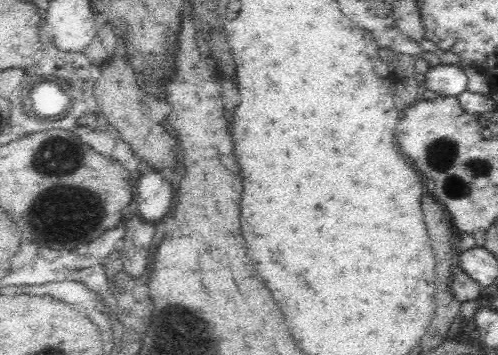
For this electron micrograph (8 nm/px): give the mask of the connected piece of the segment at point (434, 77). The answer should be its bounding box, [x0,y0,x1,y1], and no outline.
[421,64,467,97]

